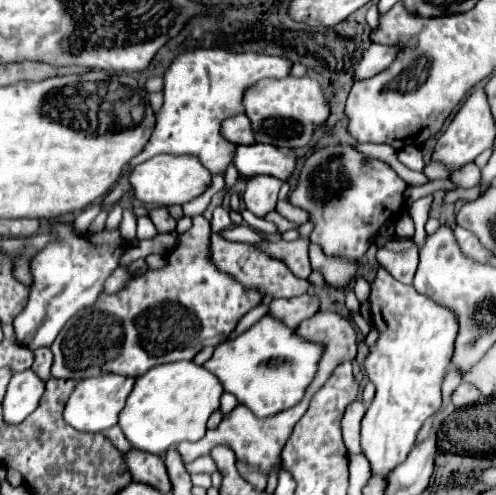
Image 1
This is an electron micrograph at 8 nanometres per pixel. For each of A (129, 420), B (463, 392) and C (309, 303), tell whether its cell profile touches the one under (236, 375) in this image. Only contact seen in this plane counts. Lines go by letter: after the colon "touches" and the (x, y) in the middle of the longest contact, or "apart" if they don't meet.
A: touches (213, 375)
B: apart
C: touches (281, 322)

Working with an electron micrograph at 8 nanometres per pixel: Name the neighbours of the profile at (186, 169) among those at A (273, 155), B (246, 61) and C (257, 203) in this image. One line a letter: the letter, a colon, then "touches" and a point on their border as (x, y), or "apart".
A: apart
B: touches (180, 155)
C: apart

